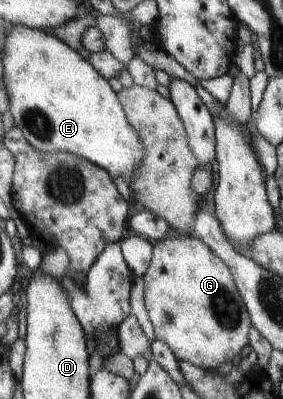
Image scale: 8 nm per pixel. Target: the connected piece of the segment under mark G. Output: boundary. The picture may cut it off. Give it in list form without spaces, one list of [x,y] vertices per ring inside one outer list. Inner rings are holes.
[[[170,236],[152,247],[152,260],[142,276],[144,302],[147,316],[153,324],[157,340],[165,342],[178,361],[185,360],[205,371],[216,371],[225,362],[231,362],[241,350],[250,344],[249,330],[252,324],[239,289],[229,268],[203,242],[193,238]]]

